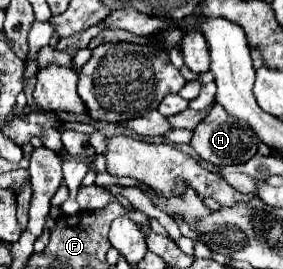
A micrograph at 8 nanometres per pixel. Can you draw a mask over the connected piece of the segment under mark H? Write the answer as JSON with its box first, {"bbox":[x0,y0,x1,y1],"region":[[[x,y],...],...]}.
{"bbox":[191,103,259,167],"region":[[[217,103],[213,105],[211,113],[197,125],[197,129],[193,131],[193,139],[191,139],[191,147],[197,151],[197,155],[201,159],[205,159],[207,163],[213,163],[219,167],[221,165],[239,165],[239,163],[249,161],[257,153],[257,143],[259,143],[259,139],[249,129],[249,125],[235,121]]]}

